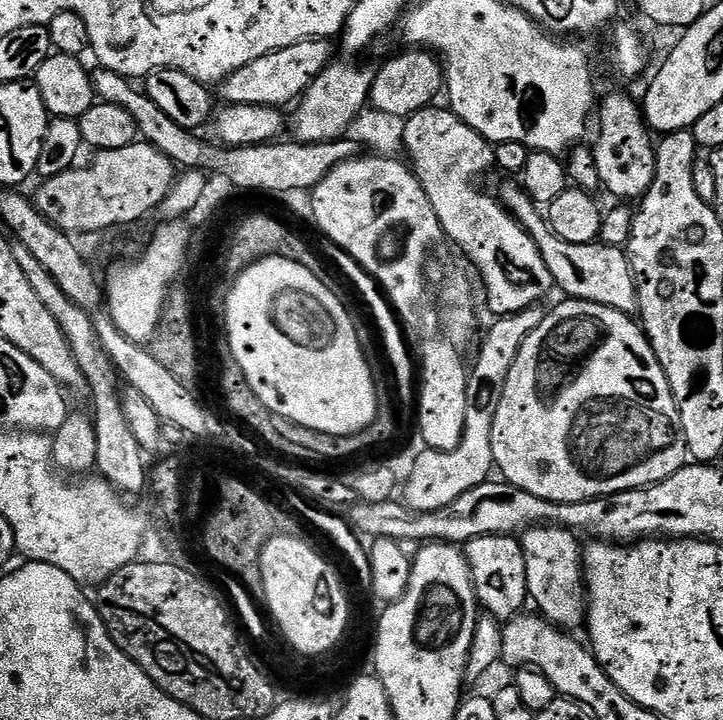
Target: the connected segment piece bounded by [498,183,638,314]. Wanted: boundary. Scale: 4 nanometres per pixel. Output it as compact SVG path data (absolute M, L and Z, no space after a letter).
M519 183L502 185L500 192L498 191L498 199L532 235L550 270L553 285L557 289L561 288L565 297L594 302L629 314L637 311L636 277L632 275L632 263L628 261L628 253L624 248L611 248L609 244L599 242L571 244L558 238L553 234L552 226L542 215L541 209Z

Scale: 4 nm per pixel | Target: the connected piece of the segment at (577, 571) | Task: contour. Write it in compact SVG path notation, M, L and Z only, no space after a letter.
M537 526L529 528L519 537L526 558L526 580L531 603L536 603L535 611L549 624L565 630L583 629L586 624L586 585L584 583L584 558L582 544L579 544L575 531L559 526Z

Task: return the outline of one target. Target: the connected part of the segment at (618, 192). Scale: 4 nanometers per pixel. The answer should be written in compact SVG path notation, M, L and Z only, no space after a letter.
M612 92L599 101L599 116L600 133L596 136L592 154L603 191L617 196L620 202L639 201L650 190L656 173L656 144L641 105L637 101L635 104L624 92Z

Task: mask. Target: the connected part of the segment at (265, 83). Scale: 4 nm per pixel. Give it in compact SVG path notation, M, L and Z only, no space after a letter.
M303 40L242 66L242 70L230 74L223 81L225 101L228 104L261 104L271 108L299 101L312 80L333 59L330 45L328 40Z

